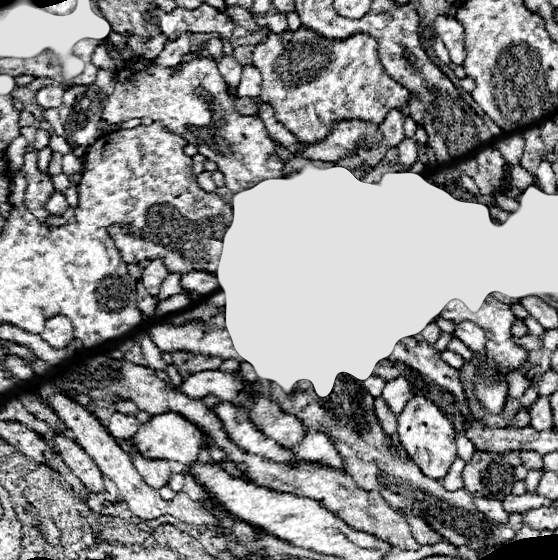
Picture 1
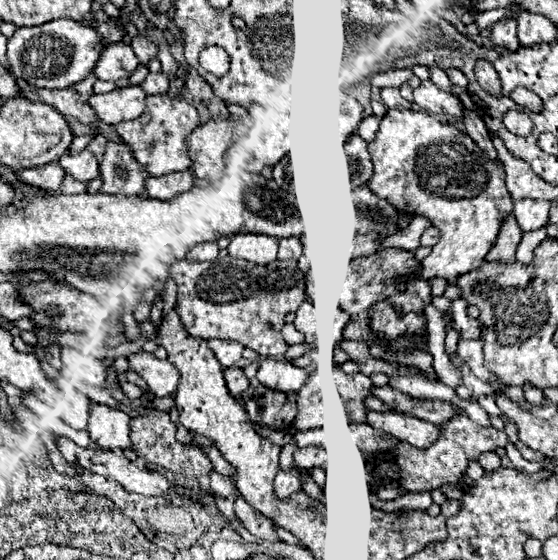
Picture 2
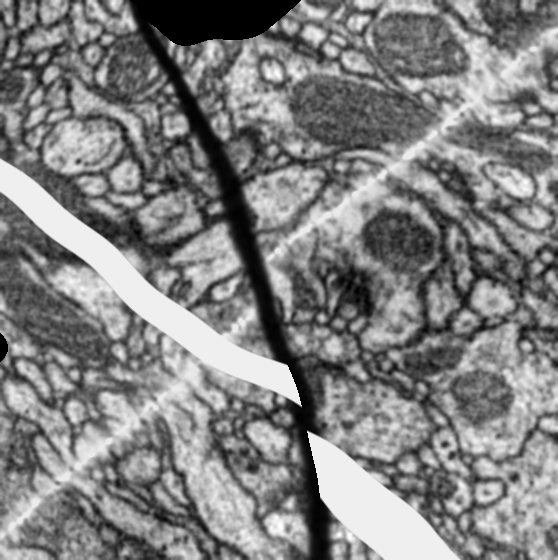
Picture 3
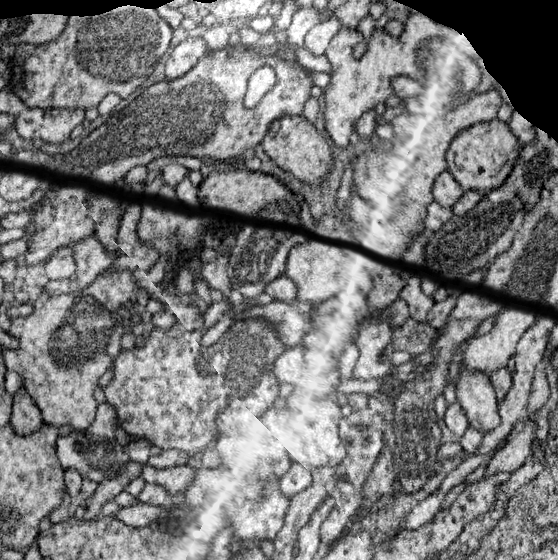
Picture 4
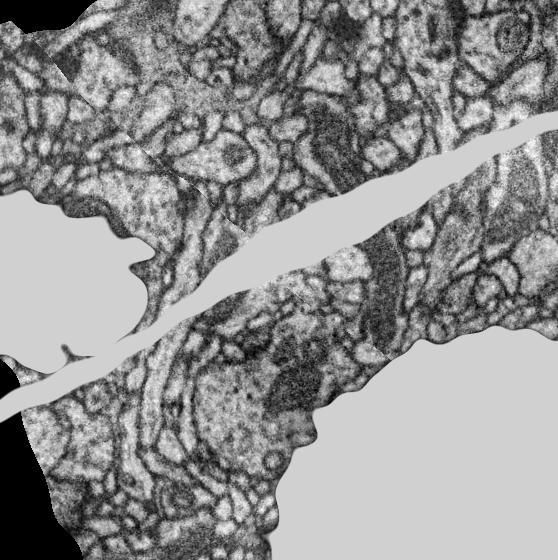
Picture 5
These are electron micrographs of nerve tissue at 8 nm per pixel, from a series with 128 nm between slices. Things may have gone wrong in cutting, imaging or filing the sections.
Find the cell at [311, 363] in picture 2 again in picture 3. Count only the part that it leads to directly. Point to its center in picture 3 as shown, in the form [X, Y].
[284, 418]

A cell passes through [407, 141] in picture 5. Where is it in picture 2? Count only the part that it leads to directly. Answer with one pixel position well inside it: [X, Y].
[159, 141]

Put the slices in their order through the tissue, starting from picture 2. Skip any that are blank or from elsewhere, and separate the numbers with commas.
2, 3, 4, 1, 5

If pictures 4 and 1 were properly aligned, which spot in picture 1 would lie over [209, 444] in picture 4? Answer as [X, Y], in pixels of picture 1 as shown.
[51, 227]

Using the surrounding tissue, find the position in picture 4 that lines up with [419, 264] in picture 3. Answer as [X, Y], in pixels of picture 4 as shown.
[145, 252]

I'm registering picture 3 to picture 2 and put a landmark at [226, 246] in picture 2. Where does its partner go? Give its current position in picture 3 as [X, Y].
[245, 292]

